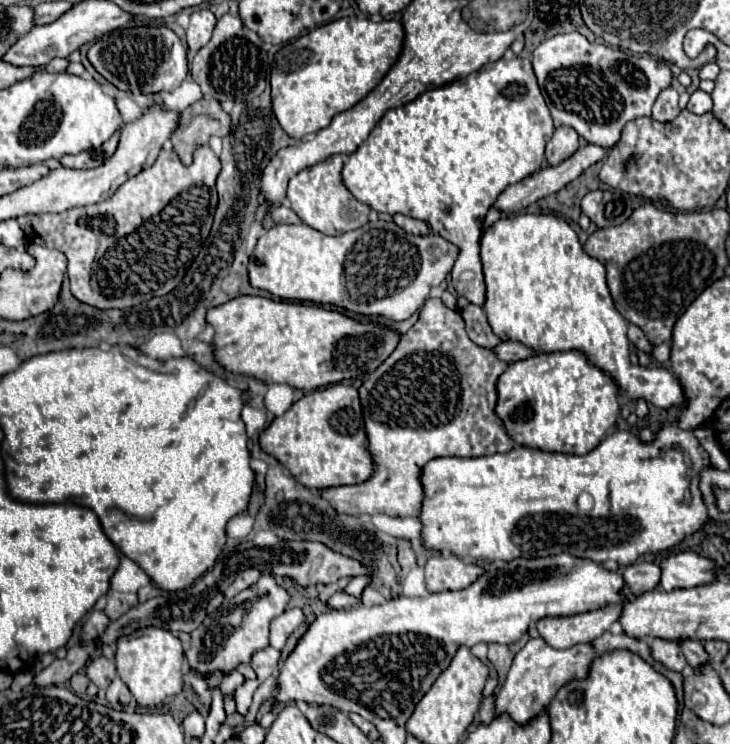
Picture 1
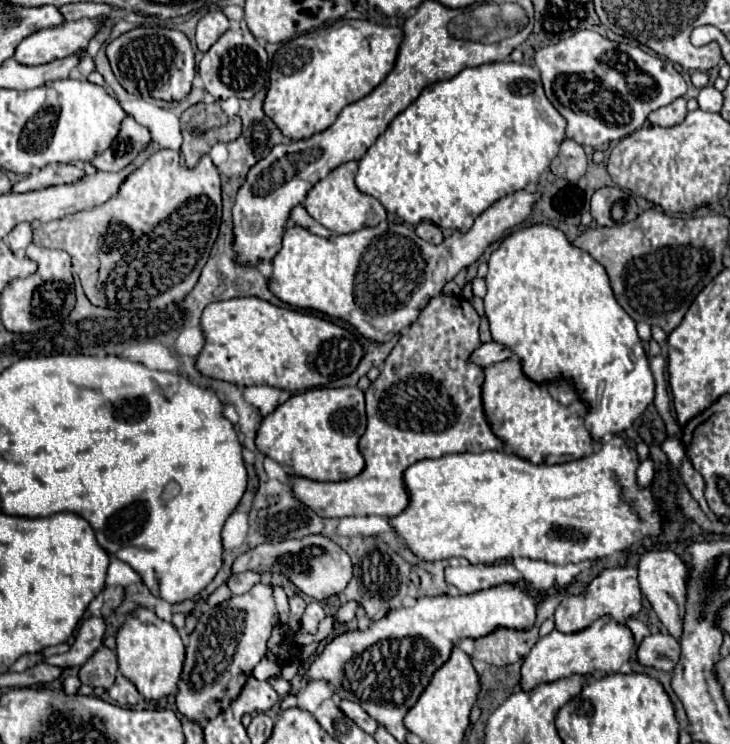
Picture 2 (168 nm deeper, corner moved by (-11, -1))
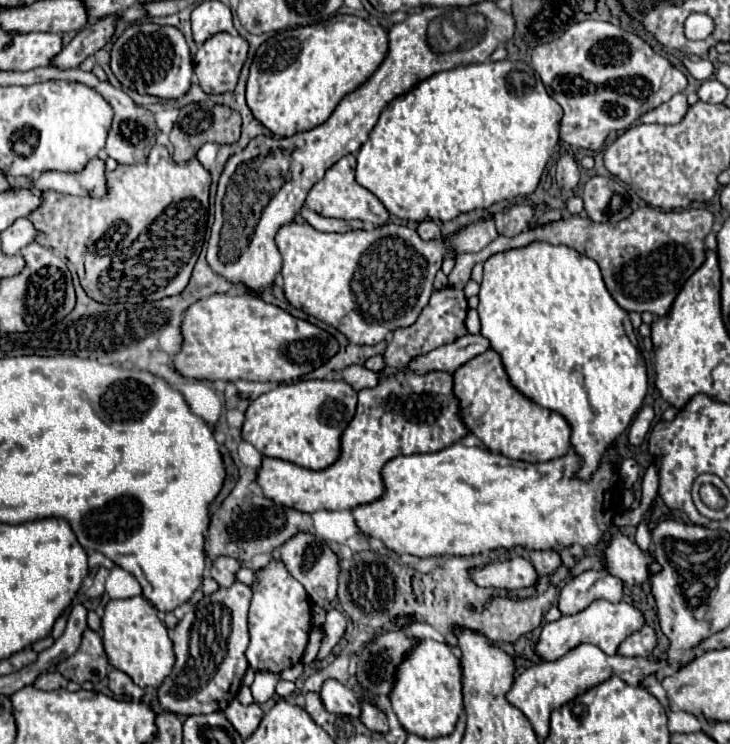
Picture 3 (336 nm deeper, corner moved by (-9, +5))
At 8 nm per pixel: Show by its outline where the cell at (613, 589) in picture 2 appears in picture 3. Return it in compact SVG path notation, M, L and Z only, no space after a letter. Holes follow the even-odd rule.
M585 570L563 586L559 594L559 610L563 614L577 614L593 600L605 598L609 602L619 602L621 596L623 582L617 576L611 576L607 570Z

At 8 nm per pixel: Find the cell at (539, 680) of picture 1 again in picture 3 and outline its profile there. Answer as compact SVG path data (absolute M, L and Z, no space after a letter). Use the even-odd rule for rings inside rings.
M595 600L591 602L585 610L571 614L571 616L561 616L557 622L545 624L543 632L541 632L541 640L537 644L537 654L543 660L557 660L561 658L567 650L571 650L577 644L595 644L599 646L605 654L617 654L617 646L633 632L641 630L645 626L645 618L641 614L639 608L635 608L633 604L627 602L617 602L611 604L607 600Z

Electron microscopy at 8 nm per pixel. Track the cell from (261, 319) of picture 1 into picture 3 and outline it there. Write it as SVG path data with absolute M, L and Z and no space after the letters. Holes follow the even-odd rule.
M213 294L197 300L185 310L181 322L183 344L173 356L173 368L195 380L251 380L251 382L293 382L319 368L337 354L337 340L285 310L249 296Z

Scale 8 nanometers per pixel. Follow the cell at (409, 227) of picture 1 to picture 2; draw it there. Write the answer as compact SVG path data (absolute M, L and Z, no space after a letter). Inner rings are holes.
M421 222L421 224L415 228L415 232L417 232L419 238L423 238L423 240L427 240L427 242L431 242L431 244L441 244L441 240L443 240L441 230L439 230L435 224L431 224L431 222Z

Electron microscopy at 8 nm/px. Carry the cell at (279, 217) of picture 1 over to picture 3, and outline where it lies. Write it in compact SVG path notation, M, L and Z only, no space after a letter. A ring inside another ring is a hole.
M303 208L301 216L319 232L349 232L349 230L361 230L365 228L365 224L361 220L335 220L335 218L325 218L319 216L313 210Z

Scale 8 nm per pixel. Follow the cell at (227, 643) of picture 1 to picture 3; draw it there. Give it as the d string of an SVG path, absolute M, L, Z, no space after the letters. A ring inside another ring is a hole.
M233 582L229 588L219 588L217 592L199 600L193 606L191 616L187 610L183 620L173 630L175 666L157 690L157 698L163 710L181 716L211 714L225 710L237 696L243 674L247 670L245 646L249 644L249 598L249 586Z

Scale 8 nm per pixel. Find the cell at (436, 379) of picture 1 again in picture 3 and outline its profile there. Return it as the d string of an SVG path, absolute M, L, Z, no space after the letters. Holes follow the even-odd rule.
M453 286L435 290L417 322L393 332L393 340L385 350L385 368L379 384L357 394L357 412L341 434L339 460L325 470L307 470L285 460L263 456L257 470L257 484L261 486L265 498L309 514L317 510L351 510L381 498L385 490L381 468L387 460L399 454L439 452L469 434L459 418L459 404L453 394L451 374L429 372L419 376L405 370L407 362L417 354L425 354L441 344L449 344L459 336L465 336L465 316L467 298L463 290Z

